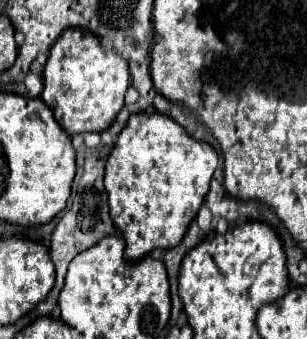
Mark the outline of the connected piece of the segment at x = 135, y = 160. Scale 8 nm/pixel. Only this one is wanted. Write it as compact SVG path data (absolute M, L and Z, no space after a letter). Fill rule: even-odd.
M163 113L129 117L105 169L111 219L127 243L125 259L141 259L153 249L169 249L183 239L191 217L197 215L209 191L215 167L215 149L189 137L171 117Z

